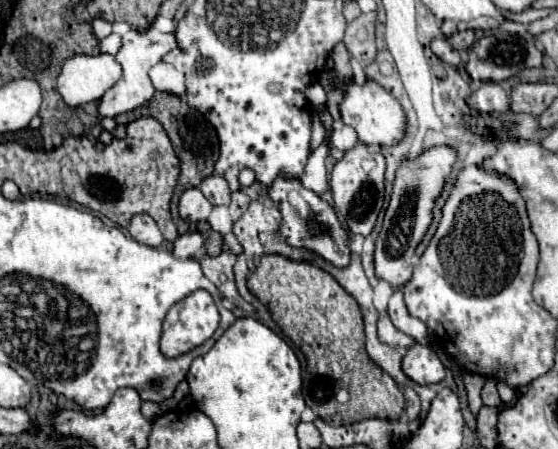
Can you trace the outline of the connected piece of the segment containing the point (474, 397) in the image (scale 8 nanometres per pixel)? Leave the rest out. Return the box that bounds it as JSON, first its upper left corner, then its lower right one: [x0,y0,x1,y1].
[465,375,485,415]

